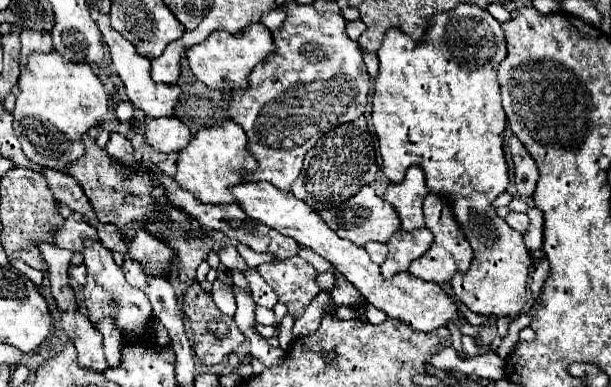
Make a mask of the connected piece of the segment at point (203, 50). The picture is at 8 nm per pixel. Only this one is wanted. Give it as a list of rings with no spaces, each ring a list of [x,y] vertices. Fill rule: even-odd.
[[[253,22],[253,26],[245,26],[241,34],[215,30],[201,44],[195,44],[187,50],[187,62],[197,80],[205,82],[209,88],[231,92],[233,88],[245,88],[253,66],[263,62],[271,52],[273,52],[271,32],[263,24]]]

